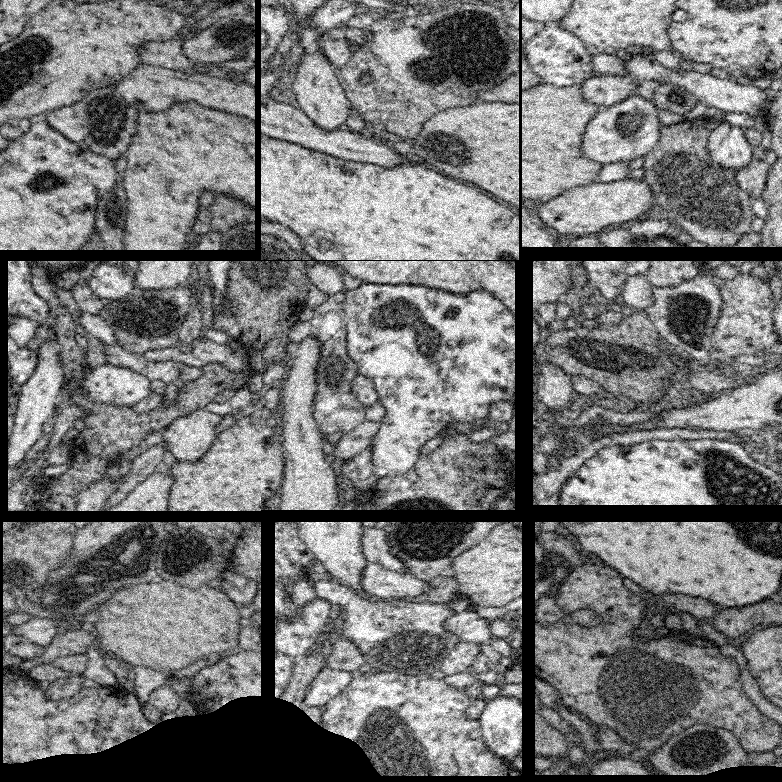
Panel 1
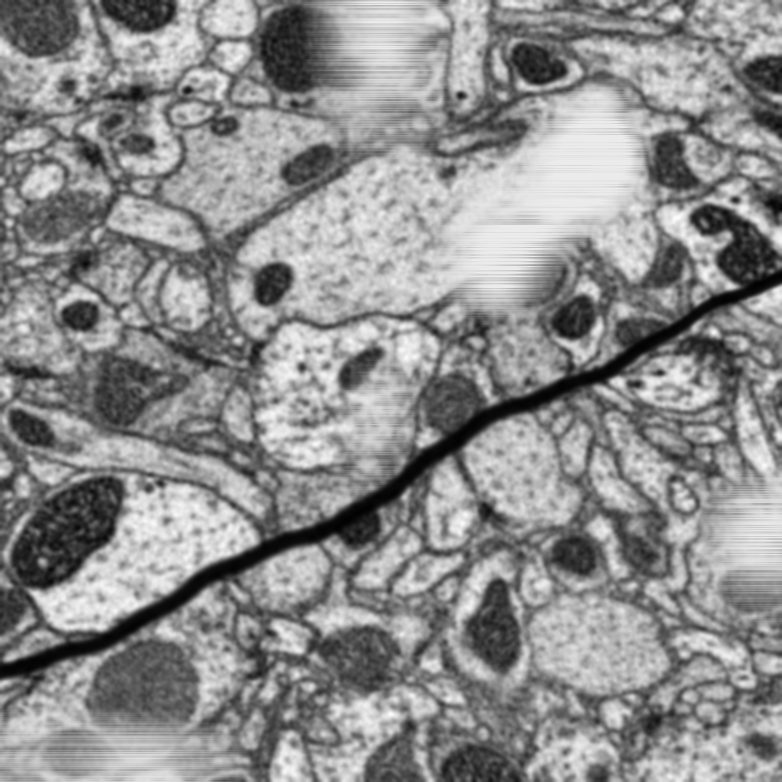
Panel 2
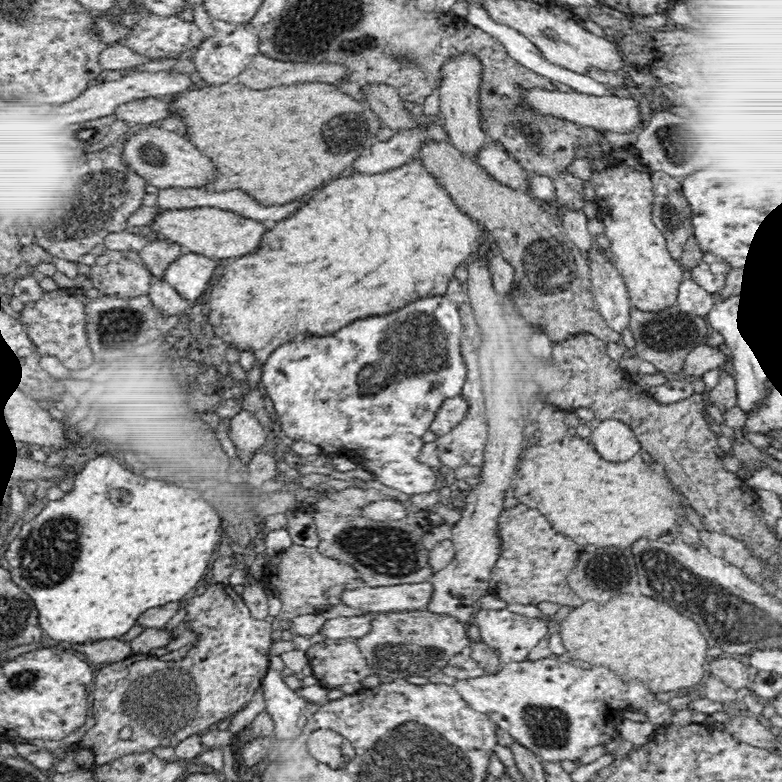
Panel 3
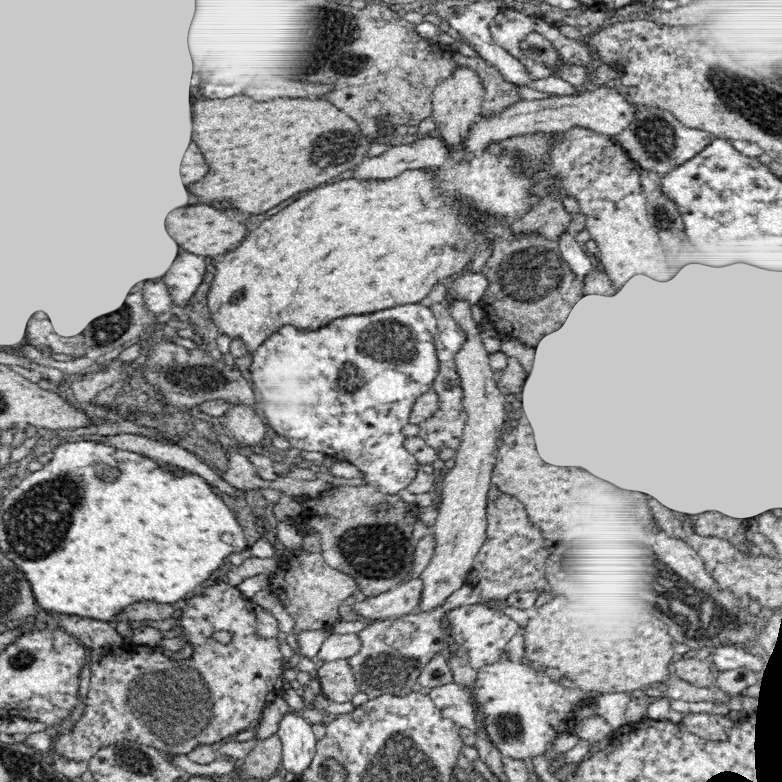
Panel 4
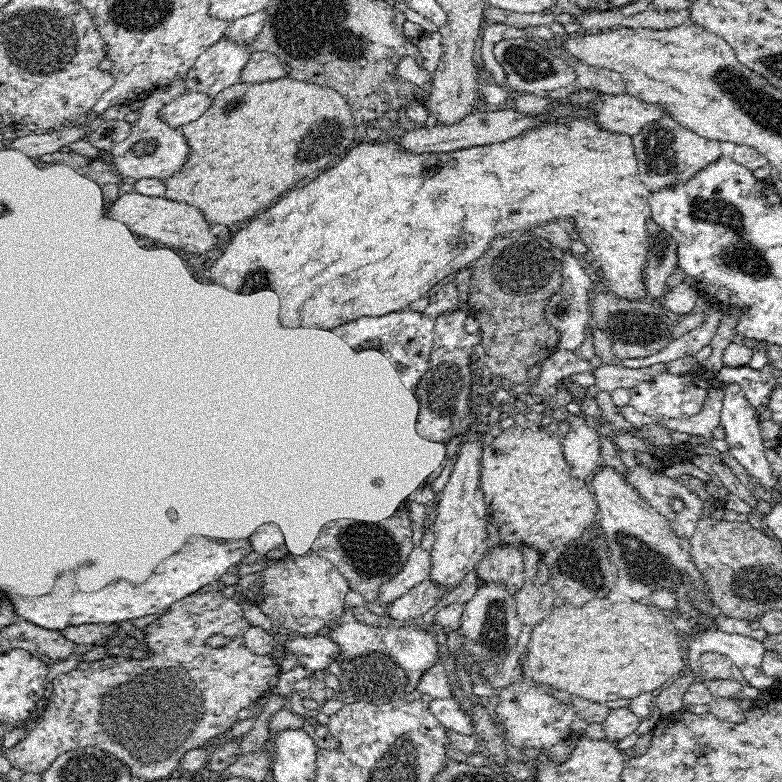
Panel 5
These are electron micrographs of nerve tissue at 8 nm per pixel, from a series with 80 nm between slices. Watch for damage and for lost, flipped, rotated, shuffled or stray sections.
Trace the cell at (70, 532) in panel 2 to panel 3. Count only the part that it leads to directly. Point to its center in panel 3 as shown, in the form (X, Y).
(119, 546)

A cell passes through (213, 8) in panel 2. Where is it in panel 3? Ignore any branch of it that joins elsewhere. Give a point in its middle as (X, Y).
(233, 2)

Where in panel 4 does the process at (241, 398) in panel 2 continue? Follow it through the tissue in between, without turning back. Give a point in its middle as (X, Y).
(243, 422)

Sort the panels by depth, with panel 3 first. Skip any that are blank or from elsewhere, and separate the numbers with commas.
3, 4, 1, 5, 2

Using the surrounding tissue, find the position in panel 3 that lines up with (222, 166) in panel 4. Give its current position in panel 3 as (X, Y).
(219, 162)

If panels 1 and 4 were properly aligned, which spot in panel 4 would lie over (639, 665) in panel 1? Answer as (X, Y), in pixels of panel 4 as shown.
(178, 680)

